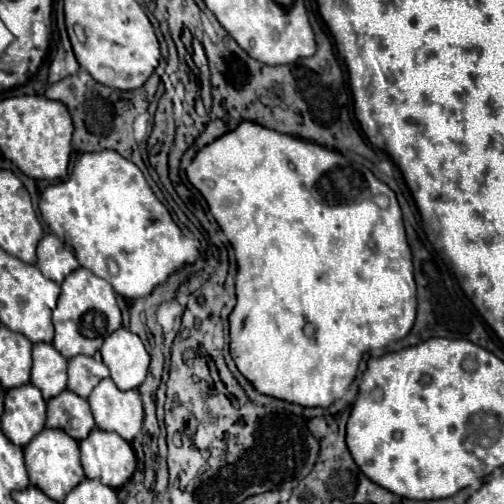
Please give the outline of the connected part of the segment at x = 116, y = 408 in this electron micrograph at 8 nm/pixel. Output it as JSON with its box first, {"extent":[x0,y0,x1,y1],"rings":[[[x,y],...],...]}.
{"extent":[88,377,144,441],"rings":[[[108,377],[100,381],[88,397],[96,425],[102,431],[114,431],[132,441],[142,429],[144,409],[138,391],[120,391]]]}

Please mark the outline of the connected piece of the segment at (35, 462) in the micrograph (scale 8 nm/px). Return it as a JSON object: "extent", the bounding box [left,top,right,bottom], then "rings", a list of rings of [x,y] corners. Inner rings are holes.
{"extent":[24,429,84,501],"rings":[[[42,429],[26,447],[24,447],[24,461],[28,469],[30,483],[36,485],[42,493],[48,493],[54,501],[64,501],[64,497],[80,483],[84,481],[84,471],[80,465],[80,453],[78,453],[78,441],[68,437],[62,429]]]}

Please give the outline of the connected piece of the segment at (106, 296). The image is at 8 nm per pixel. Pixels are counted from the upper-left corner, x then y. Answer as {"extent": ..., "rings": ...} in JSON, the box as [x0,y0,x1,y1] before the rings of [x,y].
{"extent":[52,267,122,359],"rings":[[[82,267],[76,269],[62,283],[58,305],[52,311],[52,323],[56,329],[52,345],[66,359],[76,355],[94,355],[102,347],[104,339],[116,329],[120,329],[120,323],[122,323],[114,289],[110,287],[108,281],[96,277],[92,271]]]}

